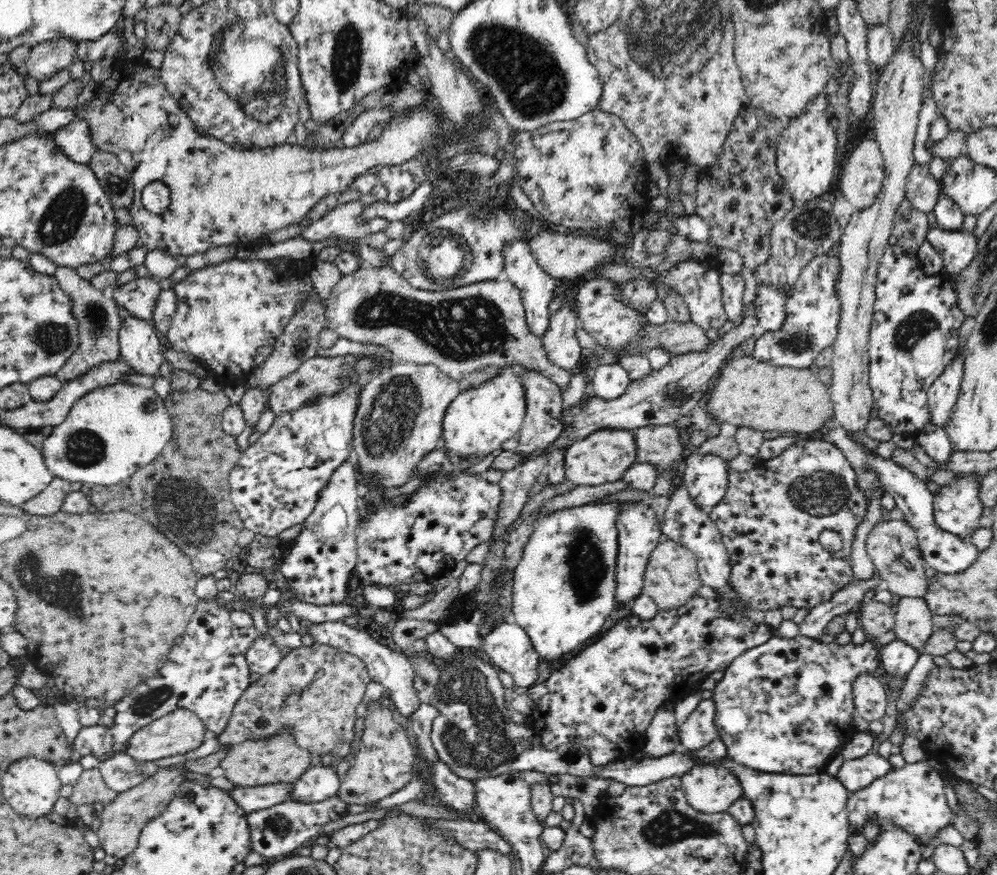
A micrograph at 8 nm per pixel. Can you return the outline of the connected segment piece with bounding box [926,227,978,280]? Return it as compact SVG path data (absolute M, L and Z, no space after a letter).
M936 227L927 232L926 239L942 255L944 275L953 280L970 266L978 252L976 235L967 231L944 231Z

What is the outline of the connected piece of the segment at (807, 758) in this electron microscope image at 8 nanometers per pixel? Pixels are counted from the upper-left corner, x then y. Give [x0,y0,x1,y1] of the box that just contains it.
[712,634,884,775]

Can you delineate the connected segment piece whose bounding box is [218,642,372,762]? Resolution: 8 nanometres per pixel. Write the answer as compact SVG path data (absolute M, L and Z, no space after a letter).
M316 642L309 647L293 648L274 672L261 676L260 680L252 683L238 699L232 716L218 740L228 748L244 740L272 736L287 728L293 732L298 746L309 750L311 754L320 754L320 756L330 752L334 756L333 761L339 762L352 750L354 722L356 722L354 712L362 702L370 682L372 679L365 663L356 656L342 652L339 648Z

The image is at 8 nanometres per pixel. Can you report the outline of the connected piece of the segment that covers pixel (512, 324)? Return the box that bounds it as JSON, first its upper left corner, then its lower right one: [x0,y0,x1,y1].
[325,264,574,388]

